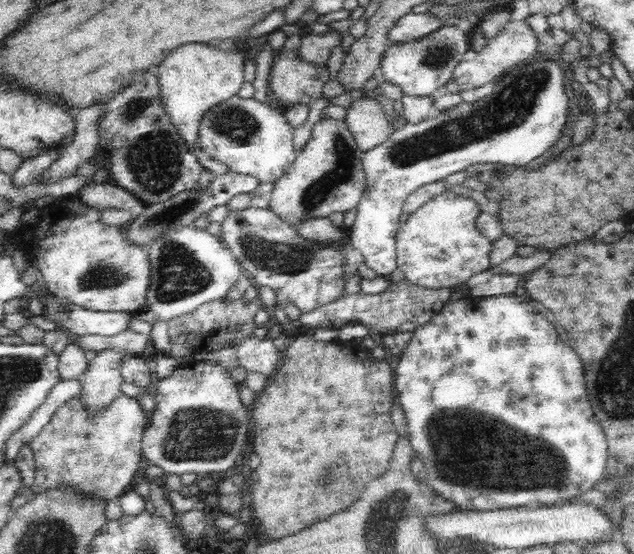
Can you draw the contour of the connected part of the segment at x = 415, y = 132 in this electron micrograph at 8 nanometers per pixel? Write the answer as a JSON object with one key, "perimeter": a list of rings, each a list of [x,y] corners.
{"perimeter":[[[539,60],[517,66],[511,73],[505,74],[504,78],[497,81],[493,92],[481,100],[462,101],[419,124],[406,122],[402,128],[394,130],[389,140],[362,154],[365,188],[359,204],[356,205],[357,214],[351,227],[351,246],[363,254],[364,263],[375,271],[375,275],[389,278],[391,272],[398,267],[396,236],[401,224],[399,218],[407,196],[417,188],[441,180],[455,172],[464,171],[471,164],[501,162],[501,164],[525,166],[533,158],[544,155],[545,150],[559,140],[559,132],[569,114],[569,94],[565,94],[563,88],[565,70],[561,70],[559,64],[561,62]]]}

